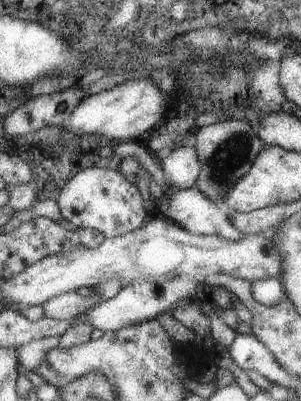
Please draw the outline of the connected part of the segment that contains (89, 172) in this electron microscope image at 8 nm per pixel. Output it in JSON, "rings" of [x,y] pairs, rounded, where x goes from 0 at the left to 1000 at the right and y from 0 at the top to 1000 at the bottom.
{"rings":[[[306,416],[266,426],[233,446],[189,499],[206,536],[233,564],[302,566],[339,579],[349,594],[379,594],[475,566],[475,496],[468,476],[395,424]]]}

